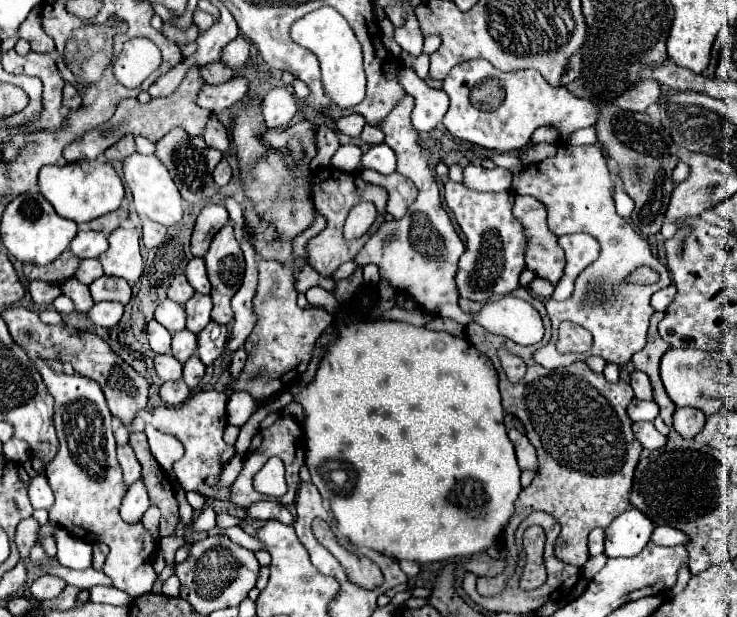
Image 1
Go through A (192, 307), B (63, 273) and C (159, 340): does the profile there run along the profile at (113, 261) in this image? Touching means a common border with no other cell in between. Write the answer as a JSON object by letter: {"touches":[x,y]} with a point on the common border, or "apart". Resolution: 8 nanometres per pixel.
{"A":"apart","B":"apart","C":"apart"}

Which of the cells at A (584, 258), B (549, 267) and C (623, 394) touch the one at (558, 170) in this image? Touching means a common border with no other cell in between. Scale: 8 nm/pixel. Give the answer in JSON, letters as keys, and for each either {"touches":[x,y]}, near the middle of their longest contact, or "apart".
{"A":{"touches":[584,267]},"B":{"touches":[545,209]},"C":{"touches":[553,369]}}

